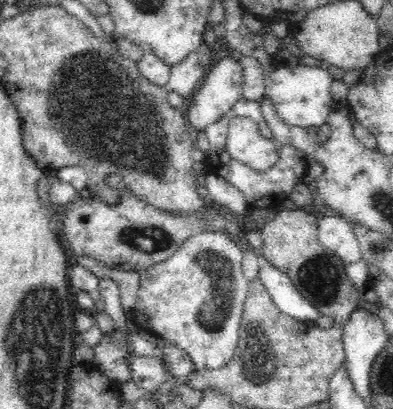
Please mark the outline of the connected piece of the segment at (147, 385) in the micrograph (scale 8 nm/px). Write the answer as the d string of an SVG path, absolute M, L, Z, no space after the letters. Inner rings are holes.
M132 355L130 357L130 371L132 371L134 384L151 392L162 387L163 383L168 380L161 360L153 356Z

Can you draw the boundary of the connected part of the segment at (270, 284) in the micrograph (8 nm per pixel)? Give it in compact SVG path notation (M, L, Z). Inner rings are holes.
M261 255L259 263L258 279L280 312L302 322L315 322L319 318L318 309L304 299L302 293L292 284L287 274L272 266Z

